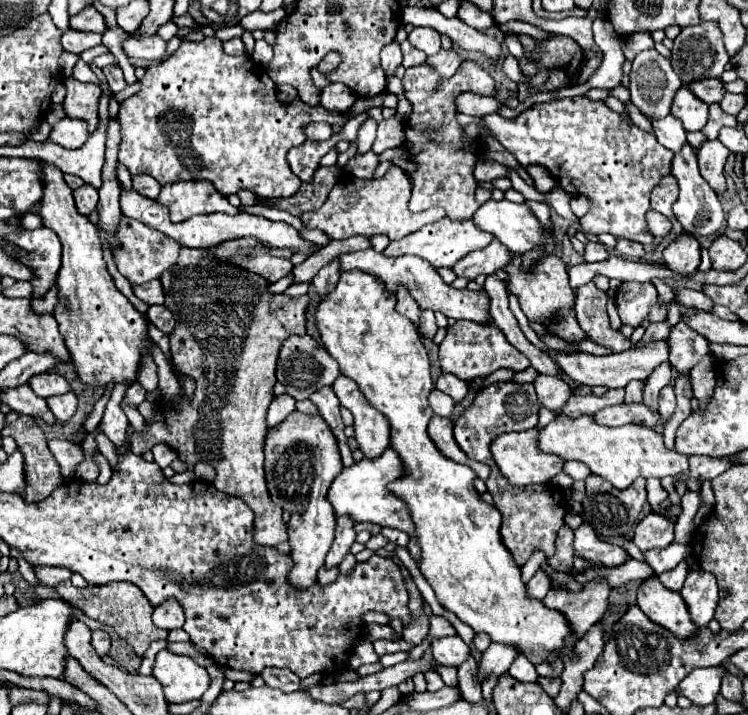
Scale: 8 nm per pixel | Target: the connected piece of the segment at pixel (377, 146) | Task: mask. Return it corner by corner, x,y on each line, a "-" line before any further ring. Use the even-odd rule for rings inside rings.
395,117
383,119
379,122
379,130
377,130
377,138
373,144
373,152
381,154
383,150
389,148
397,148
403,144
404,127

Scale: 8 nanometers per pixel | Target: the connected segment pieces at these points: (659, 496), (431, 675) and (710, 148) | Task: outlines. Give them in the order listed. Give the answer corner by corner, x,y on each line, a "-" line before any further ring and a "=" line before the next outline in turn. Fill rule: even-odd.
649,478
646,480
647,500
653,510
658,514
665,514
661,510
662,502
667,499
668,493
662,488
661,482
657,478
=
428,671
425,673
425,679
427,682
427,691
436,692
445,686
440,675
435,671
=
707,140
699,148
699,170
703,178
713,186
715,192
725,190
725,176
723,176
723,166
727,162
729,150
719,142
719,140

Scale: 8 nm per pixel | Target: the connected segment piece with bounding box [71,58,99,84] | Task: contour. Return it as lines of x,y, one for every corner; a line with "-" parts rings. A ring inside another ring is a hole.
81,58
77,60
77,64
75,64
73,72
71,72
71,78
79,80
79,82
97,82
99,84
99,78
93,74
93,70
89,68
89,64
83,62

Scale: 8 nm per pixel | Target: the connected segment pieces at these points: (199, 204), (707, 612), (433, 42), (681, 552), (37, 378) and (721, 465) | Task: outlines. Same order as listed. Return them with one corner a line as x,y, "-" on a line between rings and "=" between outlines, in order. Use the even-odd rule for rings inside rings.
173,182
161,188
157,198
169,208
171,222
183,222
195,214
239,214
239,208
231,206
229,200
211,186
211,182
=
689,570
685,584
681,588
681,596
689,608
691,620
697,626
707,626
719,602
719,588
715,576
707,574
705,570
701,572
=
413,28
407,40
417,48
423,50
427,56
437,54
441,50
441,34
431,28
=
671,544
663,550
653,548
653,550
643,552
645,562
653,568
655,574
663,574
667,570
673,570
687,554
689,554
689,546
683,546
683,544
=
55,372
35,374
35,376
29,378
27,384
41,398
49,398
49,396
55,396
55,394
65,394
67,390
71,390
69,384
65,382
65,378
59,376
59,374
55,374
=
691,456
689,458
689,464
691,464
691,468
689,468
689,472
685,472
685,474
679,474
677,476
677,480
685,480
687,476
691,476
691,478
715,478
715,476
719,476
721,472
725,472
727,468
731,468
731,460
729,458
721,458
721,460
717,460
717,458
709,458
709,456

